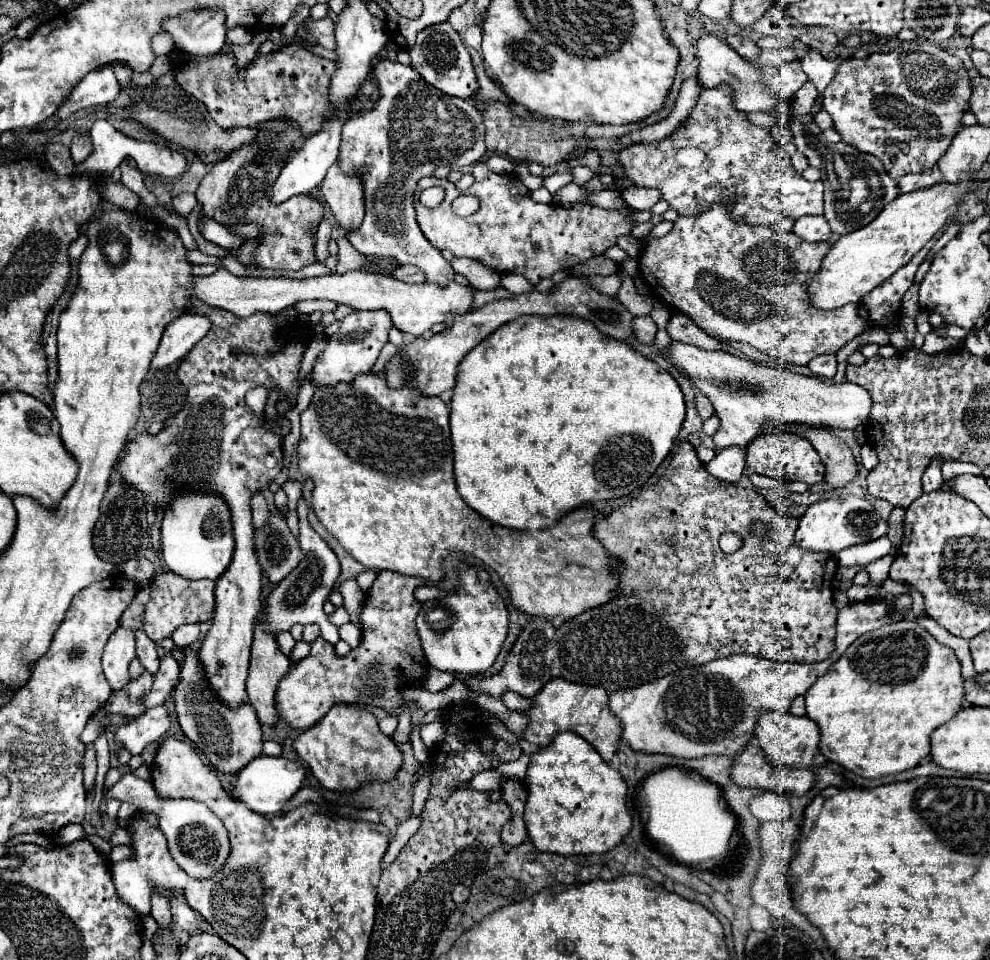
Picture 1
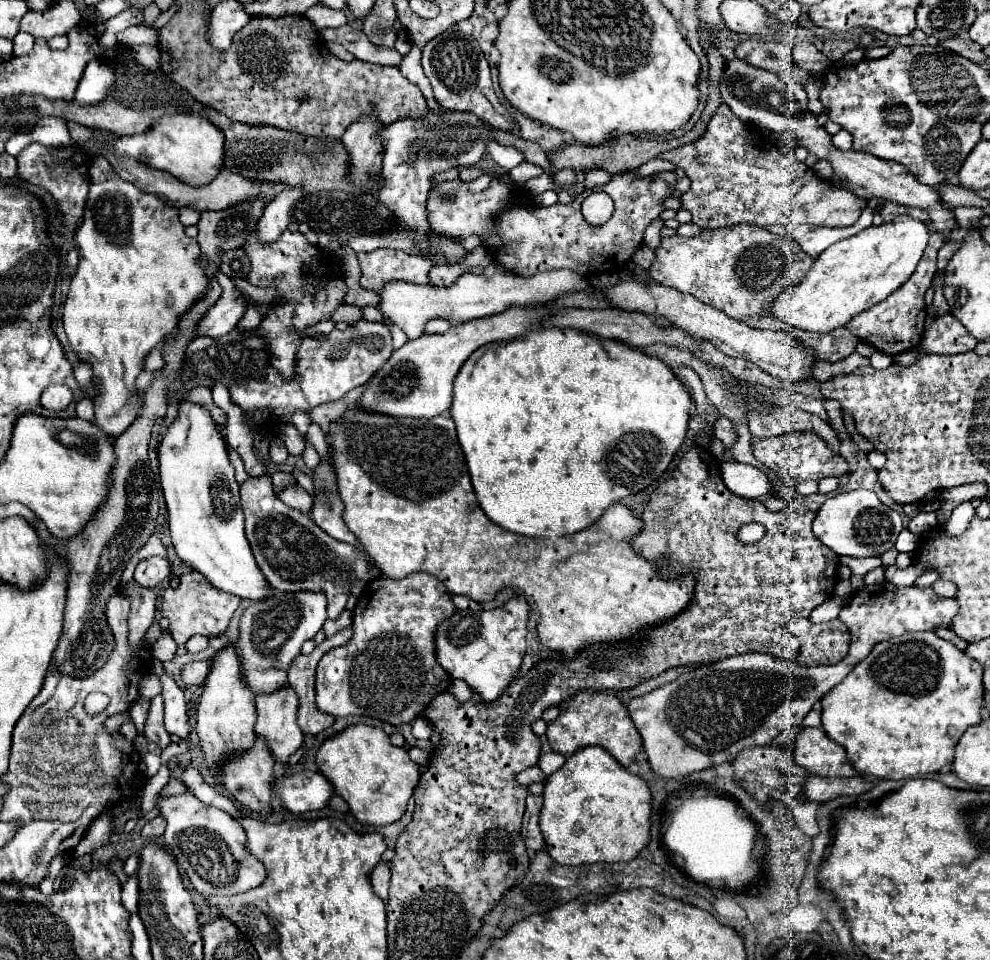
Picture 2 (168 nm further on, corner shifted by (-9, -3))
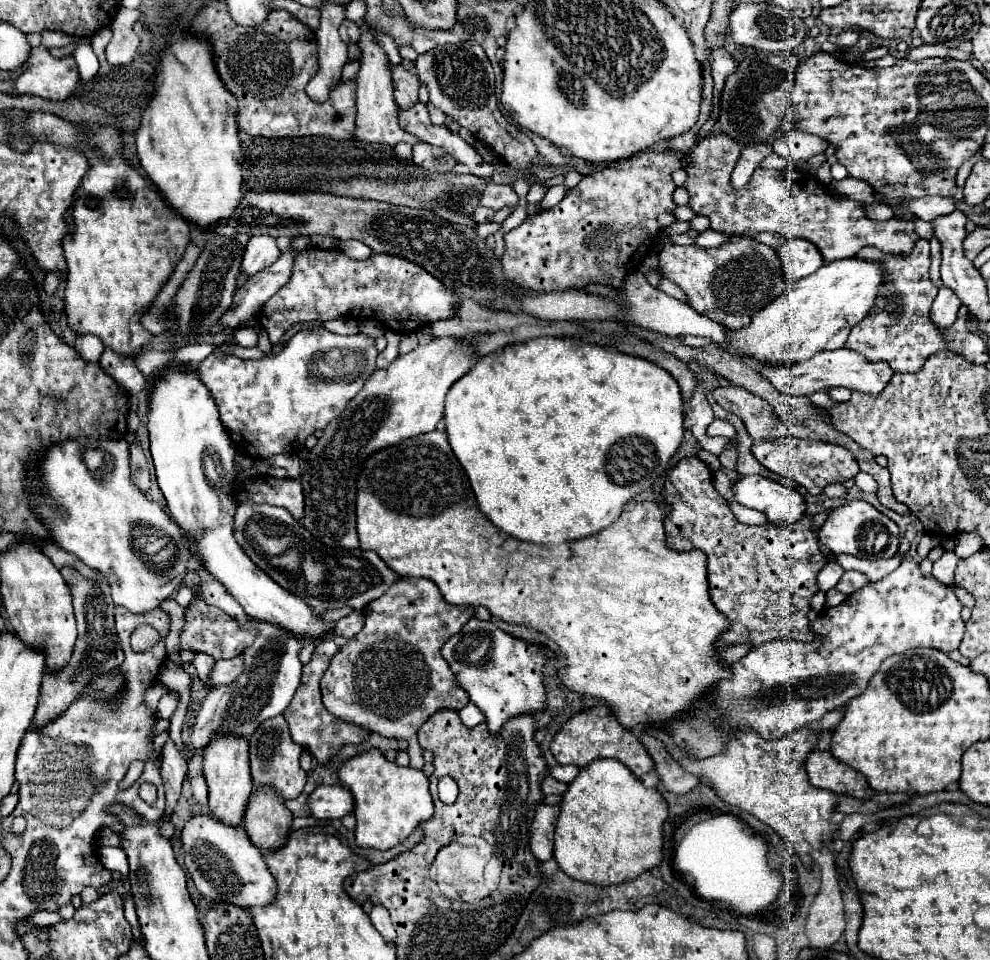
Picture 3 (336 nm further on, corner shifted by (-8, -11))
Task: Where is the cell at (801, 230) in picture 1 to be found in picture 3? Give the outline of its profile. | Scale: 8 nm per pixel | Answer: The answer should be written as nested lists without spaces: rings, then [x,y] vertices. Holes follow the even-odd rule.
[[[788,238],[778,254],[790,284],[816,272],[824,264],[824,256],[820,254],[820,250],[804,238]]]

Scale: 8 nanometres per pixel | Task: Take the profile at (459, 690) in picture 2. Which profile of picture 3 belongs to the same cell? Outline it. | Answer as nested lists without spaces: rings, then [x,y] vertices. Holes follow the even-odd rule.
[[[468,702],[468,704],[458,712],[458,716],[460,716],[460,720],[462,720],[466,726],[476,726],[476,724],[484,722],[484,714],[482,714],[472,702]]]

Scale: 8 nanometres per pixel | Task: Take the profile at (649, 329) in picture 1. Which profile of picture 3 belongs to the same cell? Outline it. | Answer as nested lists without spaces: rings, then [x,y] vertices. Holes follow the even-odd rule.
[[[714,418],[714,420],[712,420],[712,424],[708,426],[706,434],[708,434],[710,438],[714,438],[714,436],[724,436],[724,438],[728,438],[728,440],[732,440],[732,438],[736,436],[734,426],[732,426],[728,420],[720,420],[720,418]]]

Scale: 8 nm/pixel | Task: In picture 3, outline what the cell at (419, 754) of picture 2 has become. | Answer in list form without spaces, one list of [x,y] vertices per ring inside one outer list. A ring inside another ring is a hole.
[[[426,578],[396,580],[384,596],[380,596],[378,600],[372,600],[366,606],[364,628],[338,650],[338,654],[332,658],[330,666],[326,668],[320,682],[322,702],[326,710],[344,722],[356,724],[380,736],[408,740],[410,767],[422,770],[424,758],[422,748],[418,746],[418,740],[416,740],[418,728],[436,710],[442,710],[442,708],[460,710],[470,702],[468,694],[464,694],[464,690],[456,686],[456,678],[452,678],[452,672],[448,670],[448,664],[442,660],[442,654],[440,654],[442,644],[452,634],[456,634],[470,618],[472,618],[472,608],[452,606],[444,602],[438,586],[432,580],[426,580]],[[338,692],[352,692],[352,700],[338,696]]]

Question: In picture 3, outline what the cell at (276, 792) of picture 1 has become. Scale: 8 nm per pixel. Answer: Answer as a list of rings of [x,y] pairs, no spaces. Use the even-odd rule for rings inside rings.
[[[322,784],[310,794],[308,808],[314,818],[334,820],[334,818],[342,818],[344,814],[352,812],[354,800],[352,800],[352,794],[344,786]]]

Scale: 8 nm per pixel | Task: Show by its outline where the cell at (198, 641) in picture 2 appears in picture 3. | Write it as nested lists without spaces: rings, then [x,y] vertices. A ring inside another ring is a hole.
[[[196,652],[196,654],[194,654],[194,660],[192,660],[192,666],[196,668],[196,674],[198,674],[198,678],[202,680],[202,678],[208,678],[208,674],[210,674],[210,670],[212,670],[212,666],[214,666],[214,660],[208,658],[208,654]]]

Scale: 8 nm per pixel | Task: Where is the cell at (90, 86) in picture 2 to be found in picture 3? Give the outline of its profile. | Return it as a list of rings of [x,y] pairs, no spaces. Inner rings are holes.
[[[80,44],[76,48],[76,52],[74,52],[74,58],[76,58],[78,70],[80,70],[80,80],[82,82],[92,80],[96,76],[96,72],[98,72],[98,58],[92,52],[92,46],[90,44]]]

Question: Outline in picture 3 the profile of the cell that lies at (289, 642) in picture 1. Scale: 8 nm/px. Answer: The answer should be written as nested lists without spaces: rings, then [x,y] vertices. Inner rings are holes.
[[[326,640],[320,642],[312,654],[312,660],[302,668],[302,682],[294,694],[294,700],[290,702],[288,710],[284,710],[284,718],[290,726],[290,734],[292,740],[296,744],[300,744],[302,748],[306,748],[310,754],[316,756],[316,760],[320,764],[324,764],[332,754],[336,754],[340,750],[340,746],[344,744],[358,744],[368,736],[368,730],[360,728],[360,726],[352,726],[342,722],[340,718],[328,714],[328,710],[324,708],[322,700],[320,700],[320,678],[324,674],[324,670],[330,664],[330,658],[338,652],[338,644],[334,640]]]

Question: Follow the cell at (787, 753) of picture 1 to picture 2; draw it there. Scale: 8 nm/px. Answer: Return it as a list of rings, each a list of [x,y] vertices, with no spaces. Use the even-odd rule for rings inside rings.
[[[803,728],[795,740],[795,762],[815,776],[855,776],[853,766],[843,766],[849,762],[845,748],[827,738],[819,728]]]

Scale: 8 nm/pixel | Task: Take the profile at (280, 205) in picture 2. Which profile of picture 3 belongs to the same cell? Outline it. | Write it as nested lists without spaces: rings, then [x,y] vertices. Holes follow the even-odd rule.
[[[268,234],[252,236],[242,258],[242,272],[252,276],[258,270],[264,270],[272,262],[276,262],[278,258],[280,258],[280,250],[274,236],[268,236]]]

